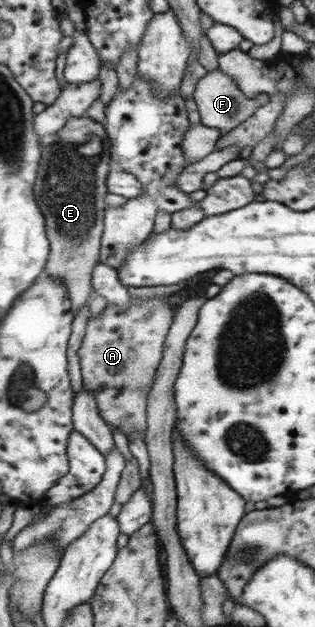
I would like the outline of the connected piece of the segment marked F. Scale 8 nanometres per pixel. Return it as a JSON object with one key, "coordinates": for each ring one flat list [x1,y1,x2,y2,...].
{"coordinates":[[220,68,213,71,207,71,206,75,201,77,196,84,194,98,197,104,197,111,200,113,201,124,211,128,218,129,221,136,229,133,234,127,244,122,254,109,267,103,267,95,248,98,237,86,235,80,227,74,224,74]]}

